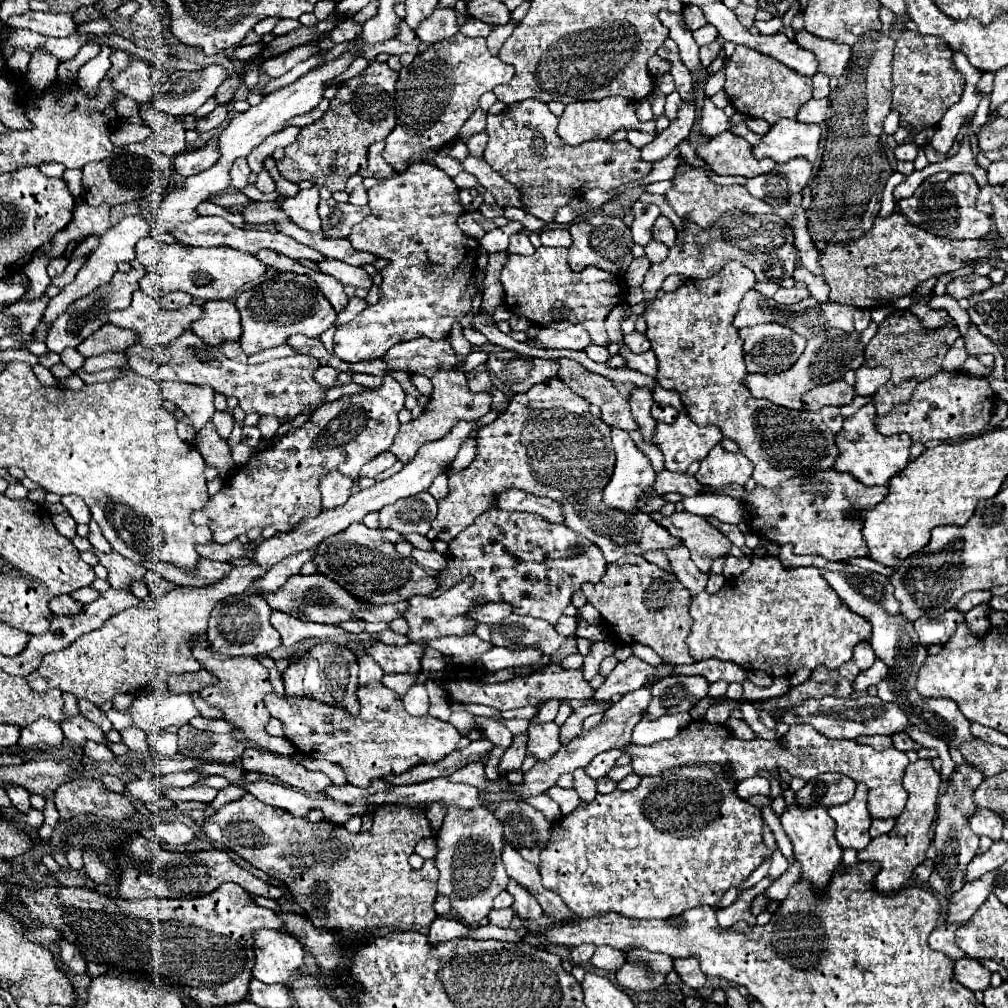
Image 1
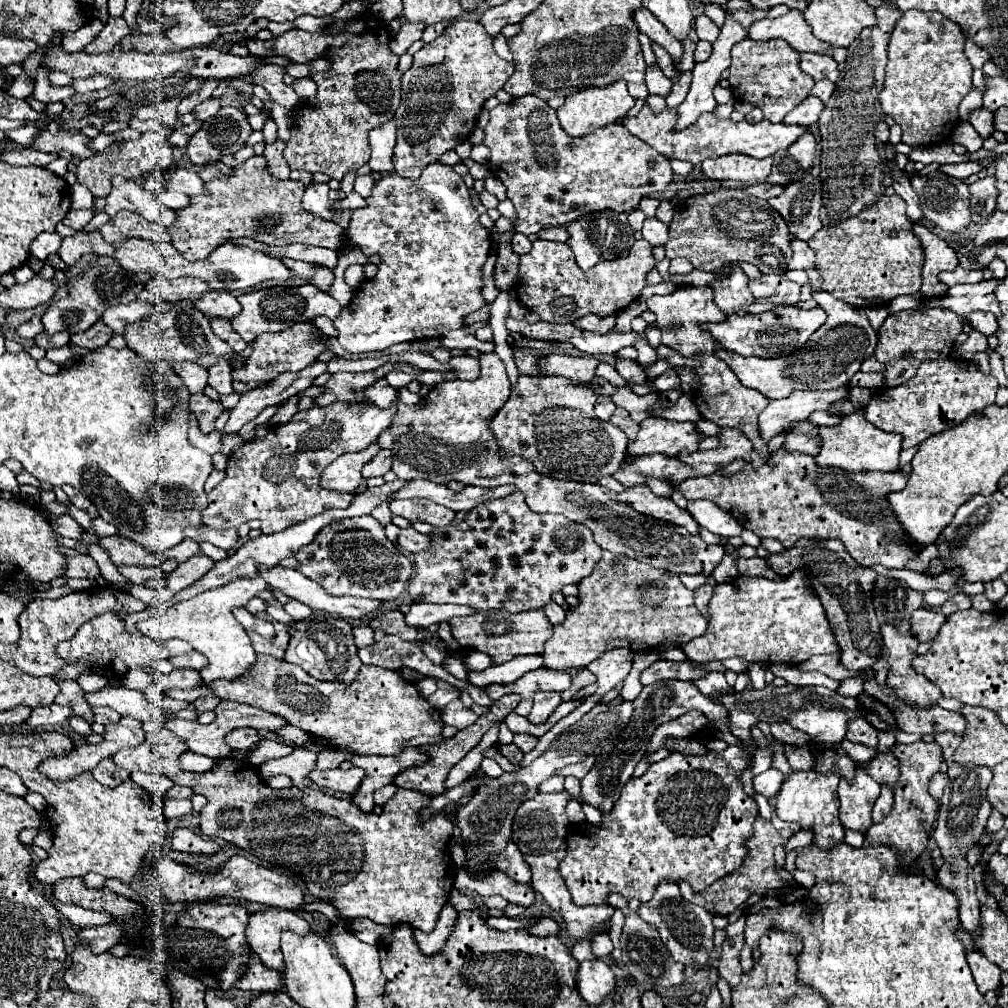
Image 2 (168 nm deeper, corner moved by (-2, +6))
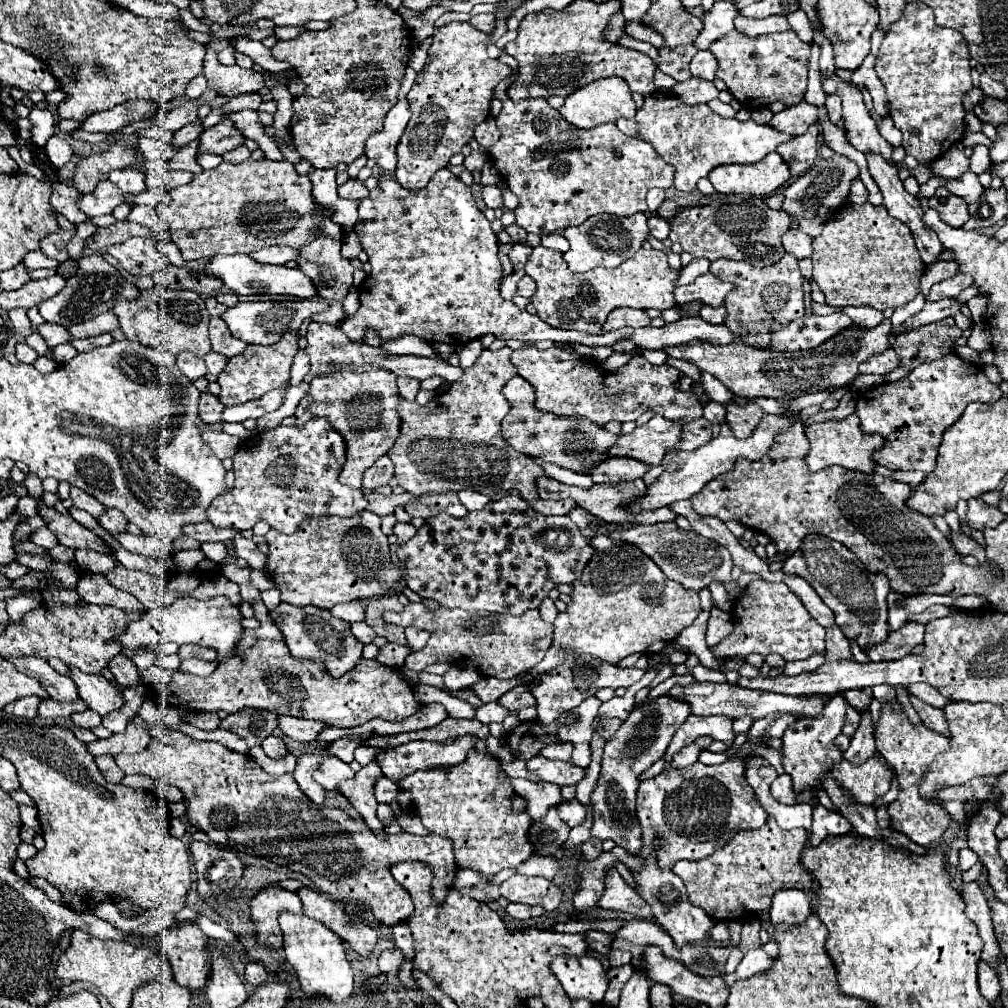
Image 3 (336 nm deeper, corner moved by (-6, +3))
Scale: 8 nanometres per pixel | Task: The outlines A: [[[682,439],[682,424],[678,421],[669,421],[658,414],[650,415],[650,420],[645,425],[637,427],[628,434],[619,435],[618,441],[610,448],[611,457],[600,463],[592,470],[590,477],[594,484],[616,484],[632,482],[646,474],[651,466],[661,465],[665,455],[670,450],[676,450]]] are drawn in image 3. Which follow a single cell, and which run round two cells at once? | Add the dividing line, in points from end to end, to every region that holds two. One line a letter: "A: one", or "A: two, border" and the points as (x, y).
A: two, border (611, 456), (635, 458), (650, 466)

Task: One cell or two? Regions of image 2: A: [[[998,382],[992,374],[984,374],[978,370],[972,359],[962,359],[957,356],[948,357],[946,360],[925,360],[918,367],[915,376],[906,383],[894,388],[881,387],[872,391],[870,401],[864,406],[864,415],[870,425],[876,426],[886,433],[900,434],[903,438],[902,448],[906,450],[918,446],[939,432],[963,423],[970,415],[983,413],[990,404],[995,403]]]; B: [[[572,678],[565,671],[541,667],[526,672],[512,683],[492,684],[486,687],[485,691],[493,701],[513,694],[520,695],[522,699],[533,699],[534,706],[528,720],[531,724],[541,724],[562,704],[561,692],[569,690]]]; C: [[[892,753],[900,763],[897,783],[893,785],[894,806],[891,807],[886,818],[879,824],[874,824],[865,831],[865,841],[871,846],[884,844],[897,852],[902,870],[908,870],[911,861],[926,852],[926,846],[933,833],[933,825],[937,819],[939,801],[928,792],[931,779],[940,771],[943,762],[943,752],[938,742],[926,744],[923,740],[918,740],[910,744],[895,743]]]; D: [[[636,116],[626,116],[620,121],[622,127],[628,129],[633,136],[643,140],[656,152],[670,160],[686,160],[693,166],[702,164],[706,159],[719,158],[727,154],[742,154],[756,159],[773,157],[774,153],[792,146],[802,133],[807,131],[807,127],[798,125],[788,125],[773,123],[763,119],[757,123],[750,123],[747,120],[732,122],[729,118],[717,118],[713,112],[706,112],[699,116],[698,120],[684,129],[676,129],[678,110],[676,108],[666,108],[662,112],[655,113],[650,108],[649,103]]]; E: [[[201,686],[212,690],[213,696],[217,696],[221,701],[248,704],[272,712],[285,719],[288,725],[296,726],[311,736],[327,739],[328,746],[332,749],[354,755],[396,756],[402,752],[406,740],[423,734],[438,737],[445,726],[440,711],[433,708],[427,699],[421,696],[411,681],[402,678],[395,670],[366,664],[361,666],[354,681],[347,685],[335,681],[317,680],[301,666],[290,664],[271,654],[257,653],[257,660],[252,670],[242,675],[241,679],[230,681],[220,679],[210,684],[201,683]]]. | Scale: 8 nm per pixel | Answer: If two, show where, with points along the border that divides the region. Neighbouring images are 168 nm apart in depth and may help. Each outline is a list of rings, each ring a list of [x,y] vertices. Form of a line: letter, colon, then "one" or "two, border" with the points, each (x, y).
A: one
B: two, border (560, 692), (553, 690), (539, 691), (533, 698)
C: one
D: one
E: one

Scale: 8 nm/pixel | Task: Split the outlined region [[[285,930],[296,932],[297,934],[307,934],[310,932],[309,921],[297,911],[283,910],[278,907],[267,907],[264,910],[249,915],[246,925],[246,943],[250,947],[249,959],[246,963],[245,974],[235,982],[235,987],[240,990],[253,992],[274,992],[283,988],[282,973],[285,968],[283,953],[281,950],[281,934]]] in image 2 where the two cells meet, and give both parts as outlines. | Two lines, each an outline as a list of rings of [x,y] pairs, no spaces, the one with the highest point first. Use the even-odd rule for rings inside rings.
[[[267,907],[249,915],[246,925],[246,943],[250,951],[258,956],[266,969],[283,973],[285,962],[281,950],[281,934],[285,930],[297,934],[310,932],[309,921],[297,911]]]
[[[253,952],[249,953],[245,974],[235,982],[240,990],[253,992],[274,992],[283,988],[282,973],[266,969],[264,963]]]

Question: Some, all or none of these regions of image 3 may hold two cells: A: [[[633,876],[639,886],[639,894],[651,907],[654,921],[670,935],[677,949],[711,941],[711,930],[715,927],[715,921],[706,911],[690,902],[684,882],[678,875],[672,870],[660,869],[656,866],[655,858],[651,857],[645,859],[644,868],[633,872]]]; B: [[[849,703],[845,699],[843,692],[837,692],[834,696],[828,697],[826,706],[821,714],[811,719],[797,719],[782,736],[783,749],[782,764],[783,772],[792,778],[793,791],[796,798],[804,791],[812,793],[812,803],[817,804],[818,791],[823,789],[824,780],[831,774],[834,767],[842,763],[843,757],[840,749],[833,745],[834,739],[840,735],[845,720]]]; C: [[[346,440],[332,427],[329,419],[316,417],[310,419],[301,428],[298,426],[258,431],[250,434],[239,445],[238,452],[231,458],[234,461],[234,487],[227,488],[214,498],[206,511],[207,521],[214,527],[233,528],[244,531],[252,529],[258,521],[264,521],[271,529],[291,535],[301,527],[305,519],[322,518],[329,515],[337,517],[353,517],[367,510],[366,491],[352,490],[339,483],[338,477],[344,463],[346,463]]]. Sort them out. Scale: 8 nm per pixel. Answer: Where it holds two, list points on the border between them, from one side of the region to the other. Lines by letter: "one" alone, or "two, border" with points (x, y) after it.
A: one
B: one
C: one

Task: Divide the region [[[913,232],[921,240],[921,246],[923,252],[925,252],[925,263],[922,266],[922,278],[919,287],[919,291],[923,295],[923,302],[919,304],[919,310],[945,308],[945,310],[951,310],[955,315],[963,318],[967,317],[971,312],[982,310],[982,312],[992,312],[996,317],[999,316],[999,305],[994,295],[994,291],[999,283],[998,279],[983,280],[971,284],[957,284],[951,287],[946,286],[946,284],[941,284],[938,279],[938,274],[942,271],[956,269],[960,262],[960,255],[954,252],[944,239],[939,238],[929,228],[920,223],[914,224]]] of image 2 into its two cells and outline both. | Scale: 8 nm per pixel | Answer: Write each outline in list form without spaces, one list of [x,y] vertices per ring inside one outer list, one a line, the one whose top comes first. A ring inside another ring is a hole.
[[[920,223],[914,224],[913,232],[921,240],[921,246],[925,252],[919,291],[923,295],[923,301],[926,301],[930,297],[941,296],[949,288],[939,282],[938,274],[956,269],[960,262],[960,255],[954,252],[944,239],[939,238]]]
[[[991,279],[951,286],[941,296],[933,296],[920,303],[919,310],[945,308],[963,318],[971,312],[982,310],[982,312],[992,312],[997,317],[999,316],[999,305],[994,291],[998,283],[998,279]]]

